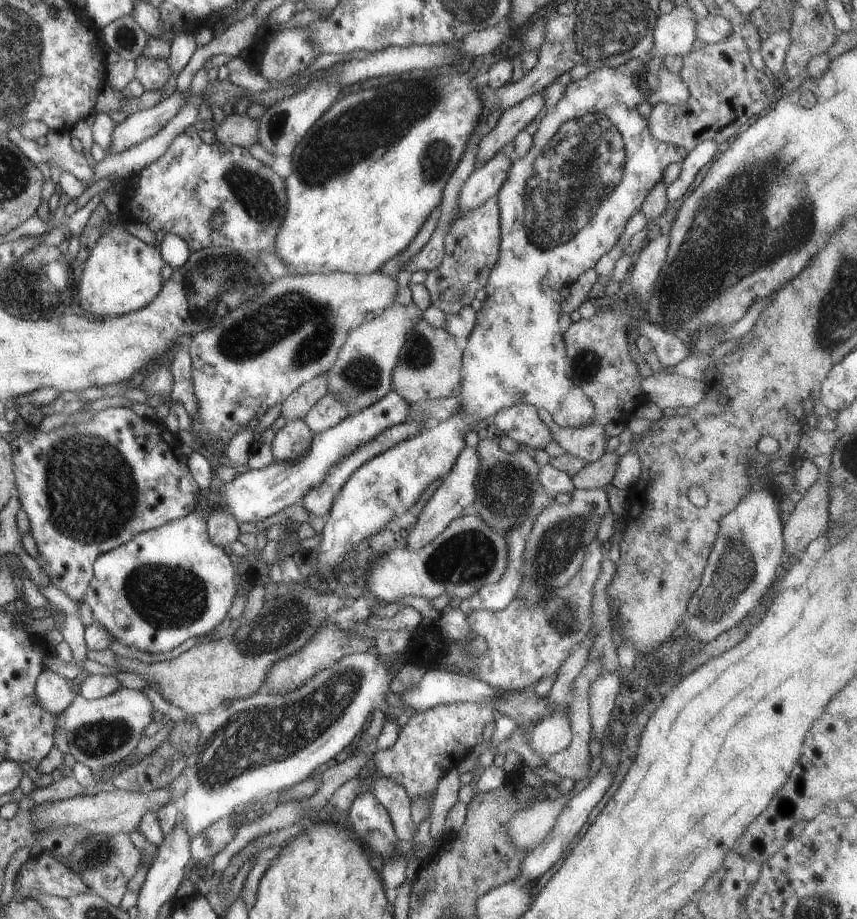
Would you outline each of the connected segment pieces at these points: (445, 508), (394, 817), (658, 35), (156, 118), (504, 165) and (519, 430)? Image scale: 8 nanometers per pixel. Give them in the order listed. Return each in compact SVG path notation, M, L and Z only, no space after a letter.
M467 443L457 455L453 466L444 474L442 482L428 499L413 528L408 532L406 545L411 550L420 549L428 542L431 542L455 517L459 512L469 506L475 498L473 481L477 474L479 457L476 453L474 443Z
M379 777L374 780L371 792L390 816L396 838L409 842L416 824L410 817L410 800L405 789L393 779Z
M685 2L673 7L668 14L659 15L656 19L656 27L652 34L652 50L649 57L663 58L670 55L682 56L692 48L695 17L689 4Z
M177 90L152 107L132 112L113 127L106 154L114 155L127 150L142 140L152 137L184 105L188 90Z
M499 150L479 168L472 170L458 194L458 217L497 194L511 163L510 157Z
M517 403L501 408L492 415L491 422L501 434L529 451L543 451L545 444L552 440L551 431L538 417L538 409L533 405Z

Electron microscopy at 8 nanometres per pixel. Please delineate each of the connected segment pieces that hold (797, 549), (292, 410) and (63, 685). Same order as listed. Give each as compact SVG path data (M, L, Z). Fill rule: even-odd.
M828 472L817 480L794 504L793 511L782 528L784 556L798 558L806 546L817 536L825 536L829 515Z
M326 374L315 375L287 395L287 398L282 402L280 414L287 421L302 419L313 403L327 391Z
M45 668L36 681L34 698L40 707L56 715L60 713L78 693L77 681L59 677Z

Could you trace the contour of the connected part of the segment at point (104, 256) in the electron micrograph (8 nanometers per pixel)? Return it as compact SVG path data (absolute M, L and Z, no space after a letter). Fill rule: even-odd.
M115 222L96 241L82 264L77 296L81 300L79 312L89 317L121 316L147 306L161 290L159 271L164 262L158 247L147 245L129 234Z

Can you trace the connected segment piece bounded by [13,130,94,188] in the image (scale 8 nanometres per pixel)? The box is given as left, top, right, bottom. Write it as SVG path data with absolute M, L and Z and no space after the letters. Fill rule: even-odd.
M48 130L45 138L46 144L43 147L26 138L17 139L13 144L20 146L20 151L28 155L35 166L40 167L43 164L48 166L47 162L55 163L59 170L72 174L77 180L83 182L86 188L92 186L94 172L87 164L82 152L75 152L75 149L71 148L68 131Z

